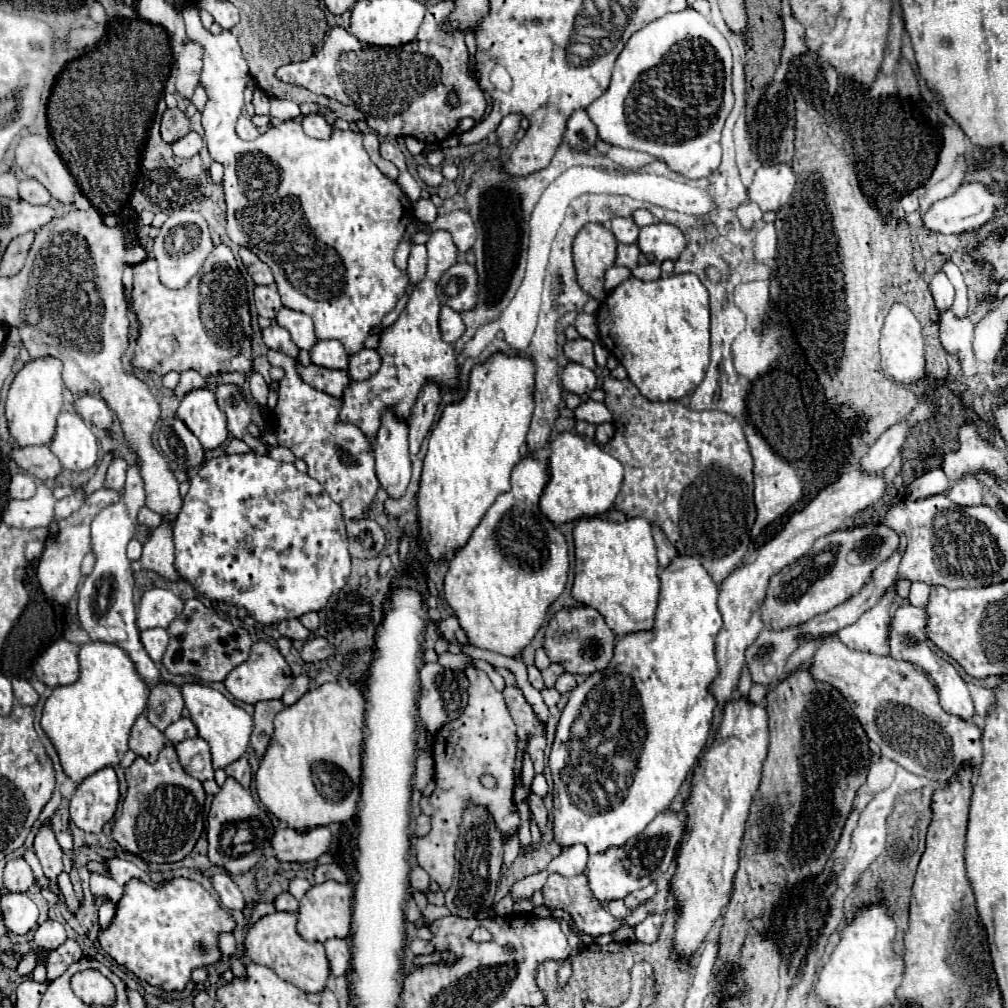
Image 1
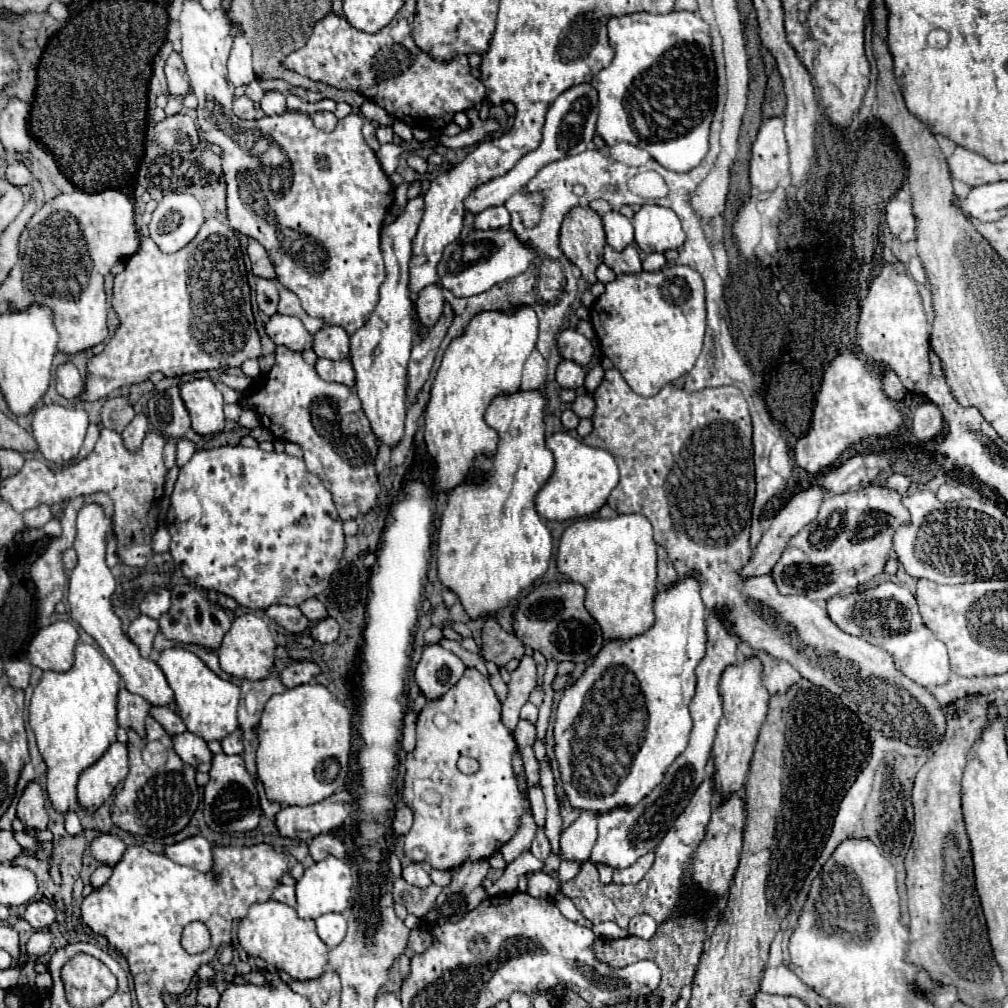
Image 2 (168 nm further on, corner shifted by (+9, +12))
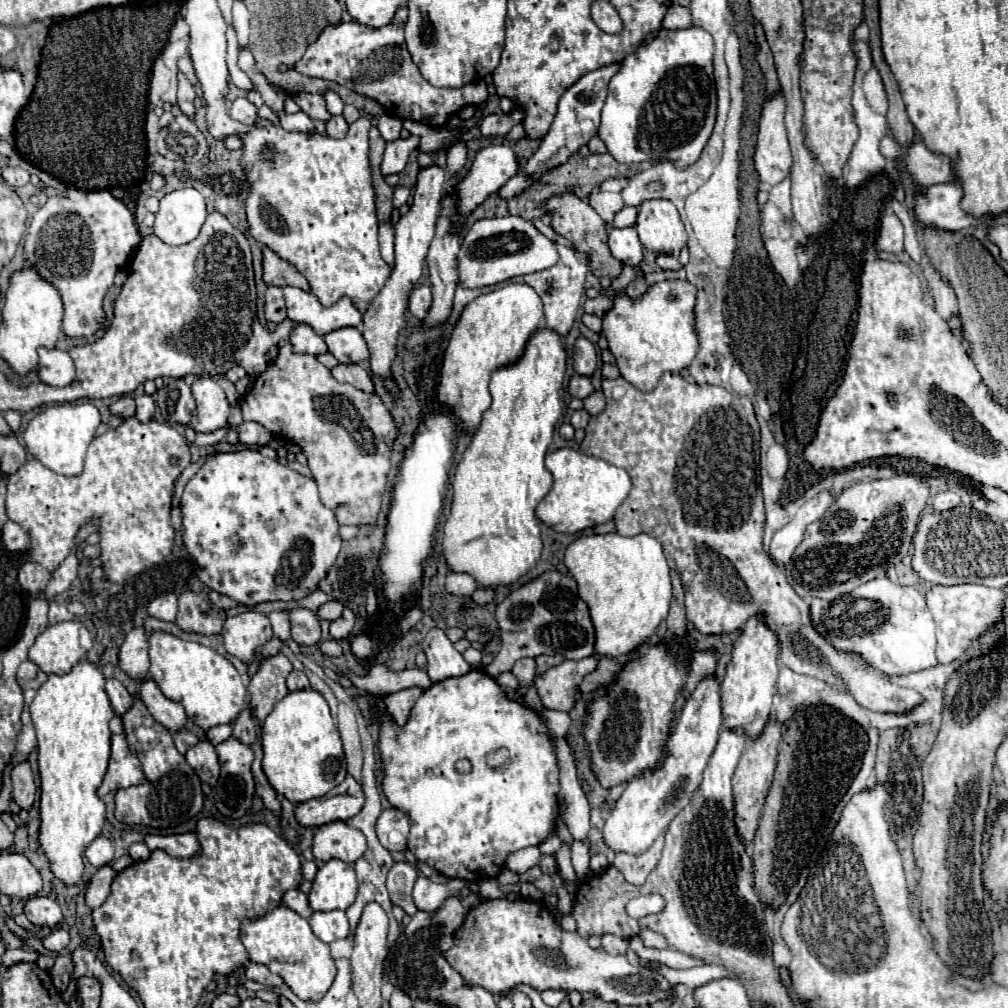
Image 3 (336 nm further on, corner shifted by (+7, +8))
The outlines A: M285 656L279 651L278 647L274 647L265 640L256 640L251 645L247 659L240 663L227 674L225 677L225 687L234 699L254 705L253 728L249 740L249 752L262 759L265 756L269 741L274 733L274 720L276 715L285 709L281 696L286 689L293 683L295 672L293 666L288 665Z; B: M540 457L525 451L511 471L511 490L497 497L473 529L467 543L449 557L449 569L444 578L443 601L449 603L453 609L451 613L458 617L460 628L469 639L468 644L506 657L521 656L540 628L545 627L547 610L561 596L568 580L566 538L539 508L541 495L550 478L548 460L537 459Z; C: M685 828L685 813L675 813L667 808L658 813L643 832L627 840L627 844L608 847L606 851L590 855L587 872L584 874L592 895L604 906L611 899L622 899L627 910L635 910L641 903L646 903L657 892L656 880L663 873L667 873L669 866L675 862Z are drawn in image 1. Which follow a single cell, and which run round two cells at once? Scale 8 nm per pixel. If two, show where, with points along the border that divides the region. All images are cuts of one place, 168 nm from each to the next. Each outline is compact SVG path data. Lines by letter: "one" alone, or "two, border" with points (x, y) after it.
A: two, border (280, 699), (259, 700), (253, 704)
B: one
C: two, border (655, 882), (649, 882), (633, 890), (624, 899)

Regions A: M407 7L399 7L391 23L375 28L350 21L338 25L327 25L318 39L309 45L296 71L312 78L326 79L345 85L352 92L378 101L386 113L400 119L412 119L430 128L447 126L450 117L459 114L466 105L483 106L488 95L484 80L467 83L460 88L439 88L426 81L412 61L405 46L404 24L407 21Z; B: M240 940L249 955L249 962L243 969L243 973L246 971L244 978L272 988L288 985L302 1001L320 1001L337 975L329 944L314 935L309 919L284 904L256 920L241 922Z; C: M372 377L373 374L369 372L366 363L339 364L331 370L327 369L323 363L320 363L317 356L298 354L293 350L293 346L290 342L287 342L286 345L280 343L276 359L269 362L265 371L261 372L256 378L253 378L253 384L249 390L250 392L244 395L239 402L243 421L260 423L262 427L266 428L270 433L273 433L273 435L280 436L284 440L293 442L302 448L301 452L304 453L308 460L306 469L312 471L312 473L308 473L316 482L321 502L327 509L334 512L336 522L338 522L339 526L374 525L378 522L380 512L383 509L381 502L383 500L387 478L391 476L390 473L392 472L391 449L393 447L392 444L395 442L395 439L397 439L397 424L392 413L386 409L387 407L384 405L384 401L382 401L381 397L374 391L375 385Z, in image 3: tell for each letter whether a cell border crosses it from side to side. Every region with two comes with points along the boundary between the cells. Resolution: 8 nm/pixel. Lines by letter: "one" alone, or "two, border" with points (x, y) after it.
A: one
B: two, border (249, 962), (253, 961), (264, 964), (274, 974), (277, 974), (284, 983)
C: two, border (331, 370), (331, 374), (340, 382), (350, 382), (365, 392), (375, 392)

